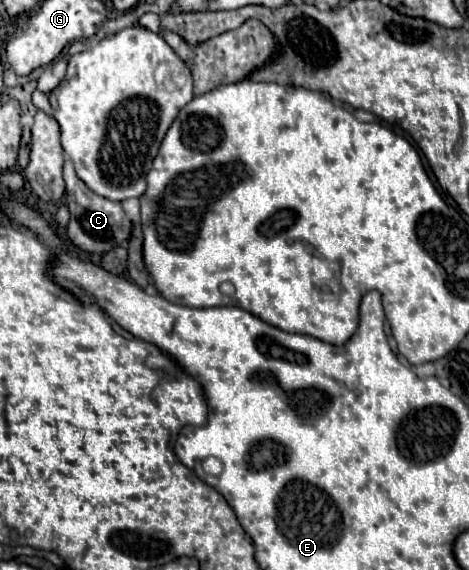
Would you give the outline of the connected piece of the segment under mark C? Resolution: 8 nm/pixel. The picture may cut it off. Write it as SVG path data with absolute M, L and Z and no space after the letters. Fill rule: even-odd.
M65 159L63 165L63 179L65 179L65 203L71 211L71 221L67 225L67 237L71 239L73 245L77 245L79 249L87 251L87 253L107 253L109 249L113 249L115 245L121 245L129 239L131 233L131 221L125 217L125 211L121 209L121 205L117 201L99 197L97 193L93 193L75 173L73 169L73 161Z

